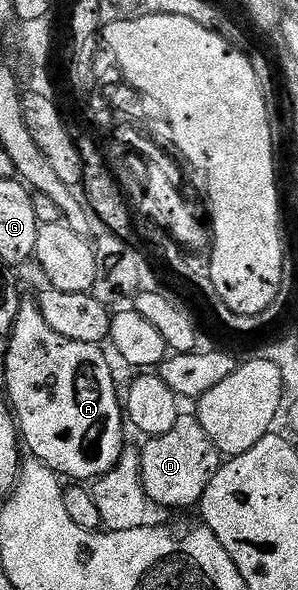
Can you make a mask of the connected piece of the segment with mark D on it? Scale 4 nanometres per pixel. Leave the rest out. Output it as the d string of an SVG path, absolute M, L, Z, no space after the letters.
M181 412L178 424L157 438L147 439L140 446L141 482L149 503L157 502L168 510L184 510L187 506L199 507L202 496L220 471L222 455L220 450L206 436L199 417L195 413Z

